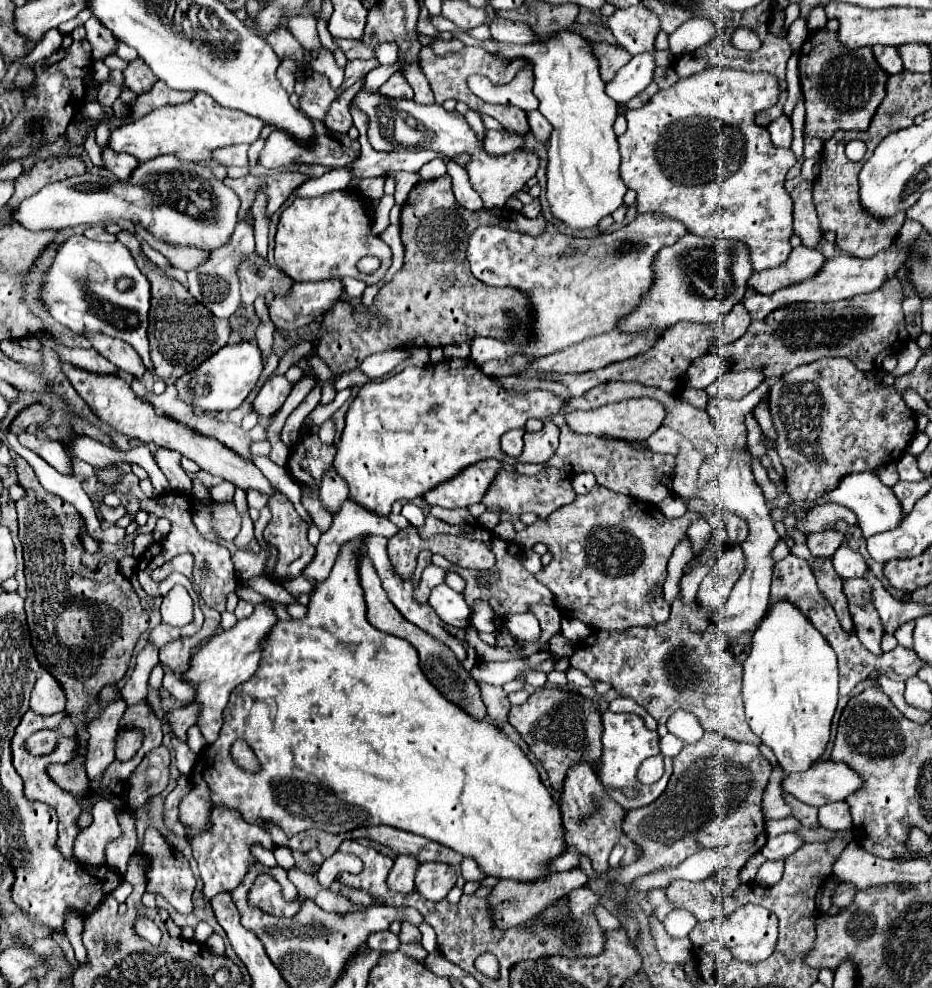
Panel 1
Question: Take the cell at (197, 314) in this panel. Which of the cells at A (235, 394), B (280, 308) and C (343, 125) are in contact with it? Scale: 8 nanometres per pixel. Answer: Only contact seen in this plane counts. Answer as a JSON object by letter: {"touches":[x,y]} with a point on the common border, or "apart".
{"A":{"touches":[201,363]},"B":"apart","C":"apart"}

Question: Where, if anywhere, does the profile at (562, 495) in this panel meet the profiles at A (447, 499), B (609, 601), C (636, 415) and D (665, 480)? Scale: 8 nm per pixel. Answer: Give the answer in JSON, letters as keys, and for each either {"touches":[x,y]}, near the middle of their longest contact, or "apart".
{"A":{"touches":[490,484]},"B":{"touches":[559,508]},"C":"apart","D":{"touches":[564,471]}}

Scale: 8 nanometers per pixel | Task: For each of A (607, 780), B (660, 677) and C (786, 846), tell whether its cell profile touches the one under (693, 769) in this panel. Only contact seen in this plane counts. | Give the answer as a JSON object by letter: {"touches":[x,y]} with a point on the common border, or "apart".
{"A":{"touches":[661,793]},"B":{"touches":[733,739]},"C":{"touches":[764,844]}}

